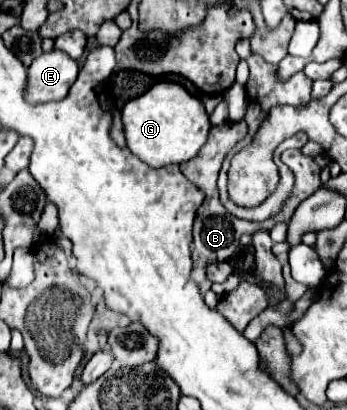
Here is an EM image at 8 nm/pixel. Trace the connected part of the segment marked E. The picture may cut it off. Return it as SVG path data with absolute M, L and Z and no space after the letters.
M59 50L41 54L29 66L27 100L29 102L61 100L75 82L77 72L79 66L69 54L63 54Z

